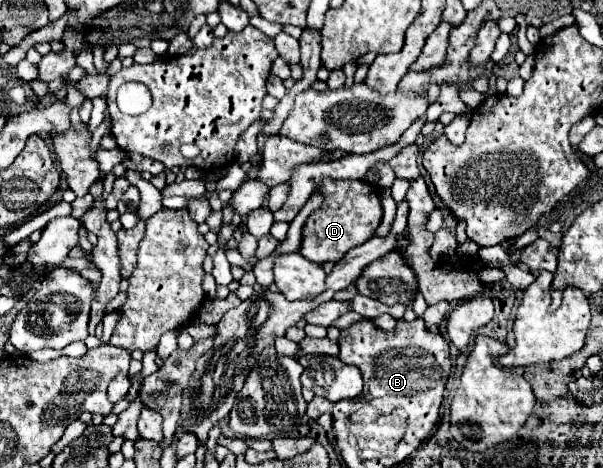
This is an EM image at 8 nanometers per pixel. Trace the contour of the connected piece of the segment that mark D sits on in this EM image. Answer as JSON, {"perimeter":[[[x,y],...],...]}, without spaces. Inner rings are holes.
{"perimeter":[[[324,180],[324,184],[318,186],[320,192],[338,192],[338,204],[324,204],[316,212],[310,214],[310,218],[304,224],[302,232],[302,256],[306,256],[312,262],[324,264],[324,262],[338,262],[342,256],[354,248],[370,240],[380,226],[382,220],[382,206],[378,190],[368,184],[366,180]]]}

